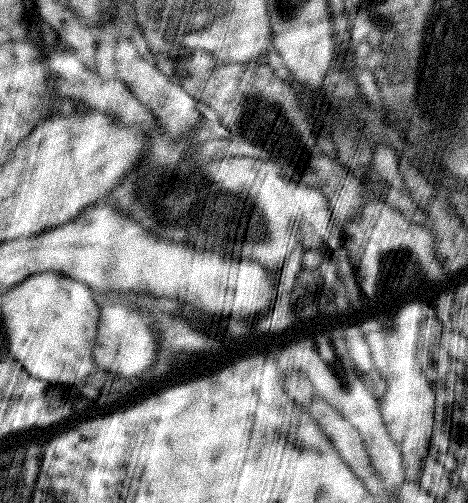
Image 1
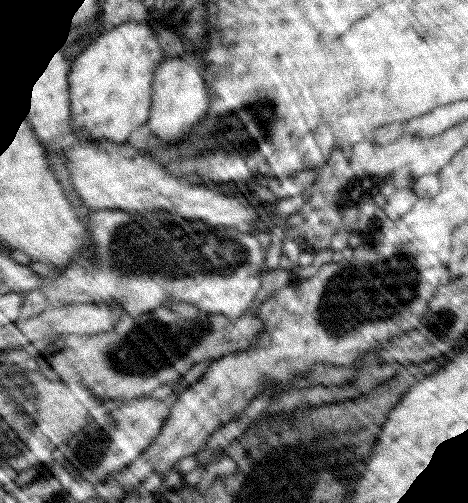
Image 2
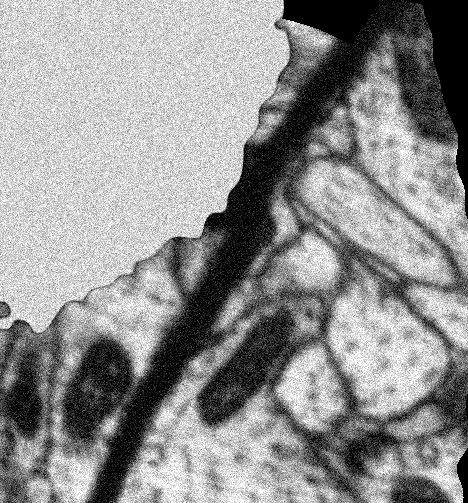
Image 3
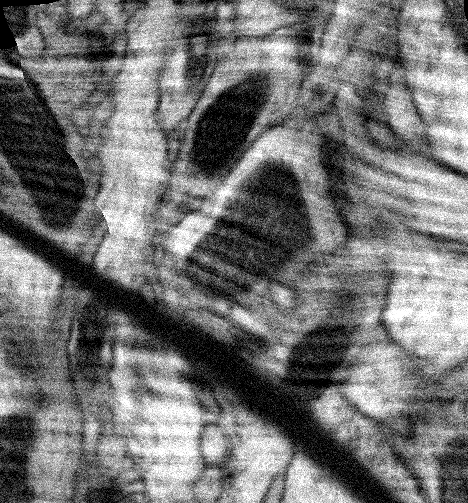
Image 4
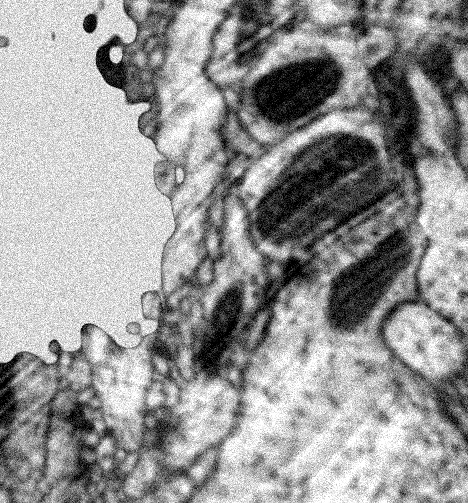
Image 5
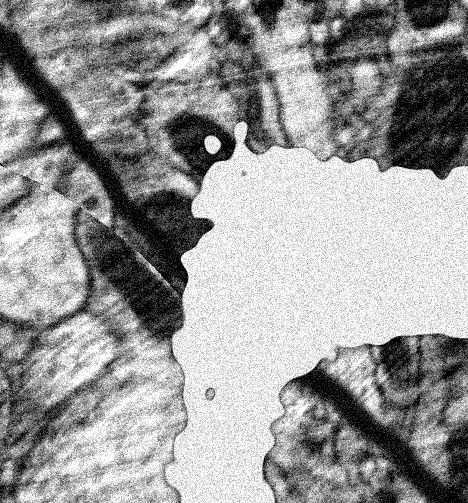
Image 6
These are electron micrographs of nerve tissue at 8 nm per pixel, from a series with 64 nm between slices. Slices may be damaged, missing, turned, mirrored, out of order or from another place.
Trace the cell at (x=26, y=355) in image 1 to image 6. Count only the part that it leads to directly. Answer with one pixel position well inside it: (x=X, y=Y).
(x=24, y=265)

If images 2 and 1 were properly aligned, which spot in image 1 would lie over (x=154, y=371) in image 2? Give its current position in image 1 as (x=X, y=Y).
(x=285, y=107)

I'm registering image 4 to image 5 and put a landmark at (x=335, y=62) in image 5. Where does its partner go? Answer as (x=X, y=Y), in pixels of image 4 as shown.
(x=272, y=69)

